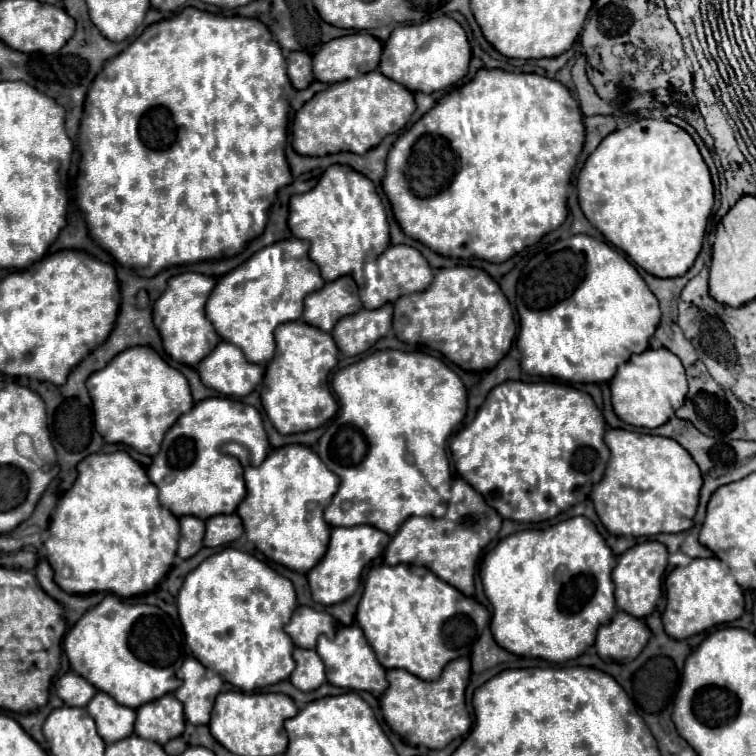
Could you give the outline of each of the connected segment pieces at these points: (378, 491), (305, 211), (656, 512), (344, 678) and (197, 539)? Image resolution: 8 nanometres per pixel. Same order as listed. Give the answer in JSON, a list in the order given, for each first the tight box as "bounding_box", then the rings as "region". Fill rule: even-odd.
[{"bounding_box":[318,350,466,536],"region":[[[377,350],[372,354],[365,355],[354,364],[342,368],[340,372],[336,372],[334,380],[332,380],[332,388],[334,388],[334,394],[338,398],[340,410],[338,410],[336,418],[330,422],[330,426],[326,428],[326,432],[322,434],[322,438],[318,440],[318,456],[340,478],[340,488],[334,494],[330,506],[324,510],[326,522],[332,528],[334,526],[370,524],[370,526],[376,526],[382,532],[394,536],[408,516],[442,518],[442,514],[446,514],[446,506],[448,506],[450,498],[452,498],[452,482],[456,480],[456,477],[450,478],[450,464],[448,464],[448,456],[446,456],[446,440],[448,440],[448,436],[451,436],[458,429],[464,414],[466,414],[466,388],[464,388],[462,380],[442,360],[438,360],[438,358],[430,356],[430,354],[424,354],[424,352],[402,352],[402,350]]]},{"bounding_box":[288,166,390,297],"region":[[[330,166],[310,192],[290,198],[288,226],[296,238],[310,242],[310,258],[326,282],[349,275],[358,286],[359,297],[360,292],[376,292],[376,258],[388,248],[390,238],[382,200],[366,176],[348,166]]]},{"bounding_box":[590,428,702,538],"region":[[[610,428],[604,440],[610,448],[610,460],[604,478],[594,484],[590,494],[604,528],[610,534],[634,538],[690,530],[702,488],[702,476],[694,458],[672,438]]]},{"bounding_box":[318,626,388,694],"region":[[[342,626],[338,628],[336,636],[330,638],[318,638],[318,656],[326,664],[326,680],[338,688],[350,688],[356,692],[372,692],[372,694],[382,694],[388,686],[386,682],[386,670],[380,666],[376,660],[374,650],[366,642],[362,630],[358,626]]]},{"bounding_box":[178,516,204,558],"region":[[[182,516],[180,518],[180,544],[178,544],[178,556],[190,558],[202,548],[204,538],[204,522],[194,516]]]}]

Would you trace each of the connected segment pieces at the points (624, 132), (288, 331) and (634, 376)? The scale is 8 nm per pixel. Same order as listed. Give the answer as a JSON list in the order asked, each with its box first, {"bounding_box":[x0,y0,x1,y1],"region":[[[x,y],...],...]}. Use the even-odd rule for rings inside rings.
[{"bounding_box":[578,118,714,278],"region":[[[646,118],[616,130],[588,156],[578,176],[578,198],[588,222],[636,266],[658,278],[676,278],[690,270],[702,248],[706,222],[714,206],[714,186],[710,170],[690,134],[666,120]]]},{"bounding_box":[260,320,338,434],"region":[[[300,320],[278,326],[278,330],[274,330],[274,336],[276,336],[276,354],[266,368],[264,382],[260,384],[260,398],[262,398],[262,406],[266,410],[266,416],[270,418],[270,422],[274,424],[274,428],[280,434],[298,434],[298,432],[308,432],[308,430],[320,428],[338,410],[338,404],[328,386],[328,374],[338,362],[338,348],[334,344],[334,338]]]},{"bounding_box":[610,348,688,428],"region":[[[648,348],[642,354],[634,354],[626,364],[622,364],[616,372],[616,376],[610,382],[612,392],[612,408],[620,420],[632,426],[642,428],[658,428],[666,424],[674,412],[682,406],[688,382],[686,372],[678,356],[674,356],[670,350],[660,348],[652,350]]]}]

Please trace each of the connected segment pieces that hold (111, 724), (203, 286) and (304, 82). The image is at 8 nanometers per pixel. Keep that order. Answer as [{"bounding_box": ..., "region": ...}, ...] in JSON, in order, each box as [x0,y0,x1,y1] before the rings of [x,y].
[{"bounding_box":[86,692,136,744],"region":[[[96,692],[96,696],[86,706],[86,710],[94,718],[98,734],[106,744],[118,742],[130,736],[134,730],[136,712],[132,708],[120,706],[118,702],[114,702],[114,698],[110,698],[104,692]]]},{"bounding_box":[154,272,220,368],"region":[[[184,272],[180,276],[170,278],[168,288],[154,302],[154,326],[162,338],[162,348],[172,360],[180,364],[194,368],[220,342],[214,326],[208,322],[206,312],[204,312],[206,300],[214,284],[216,280],[210,276],[196,274],[196,272]]]},{"bounding_box":[288,52,312,90],"region":[[[290,52],[288,60],[288,76],[296,90],[304,90],[312,80],[312,58],[306,52]]]}]

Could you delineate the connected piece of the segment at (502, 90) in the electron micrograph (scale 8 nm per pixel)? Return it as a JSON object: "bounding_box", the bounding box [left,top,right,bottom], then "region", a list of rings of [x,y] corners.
{"bounding_box":[382,68,584,264],"region":[[[488,68],[478,70],[474,80],[448,92],[428,114],[424,114],[410,130],[406,130],[406,134],[402,134],[390,148],[382,188],[390,200],[396,222],[400,224],[406,236],[422,242],[424,246],[428,246],[432,252],[440,256],[462,258],[462,260],[478,258],[478,260],[486,260],[494,264],[506,262],[508,258],[524,250],[526,246],[536,244],[544,234],[556,230],[566,220],[566,190],[570,186],[570,176],[572,176],[572,170],[576,166],[578,154],[582,152],[582,144],[584,144],[582,120],[584,116],[578,108],[578,102],[572,98],[568,88],[556,80],[550,80],[538,74],[514,74],[514,72],[488,70]]]}

